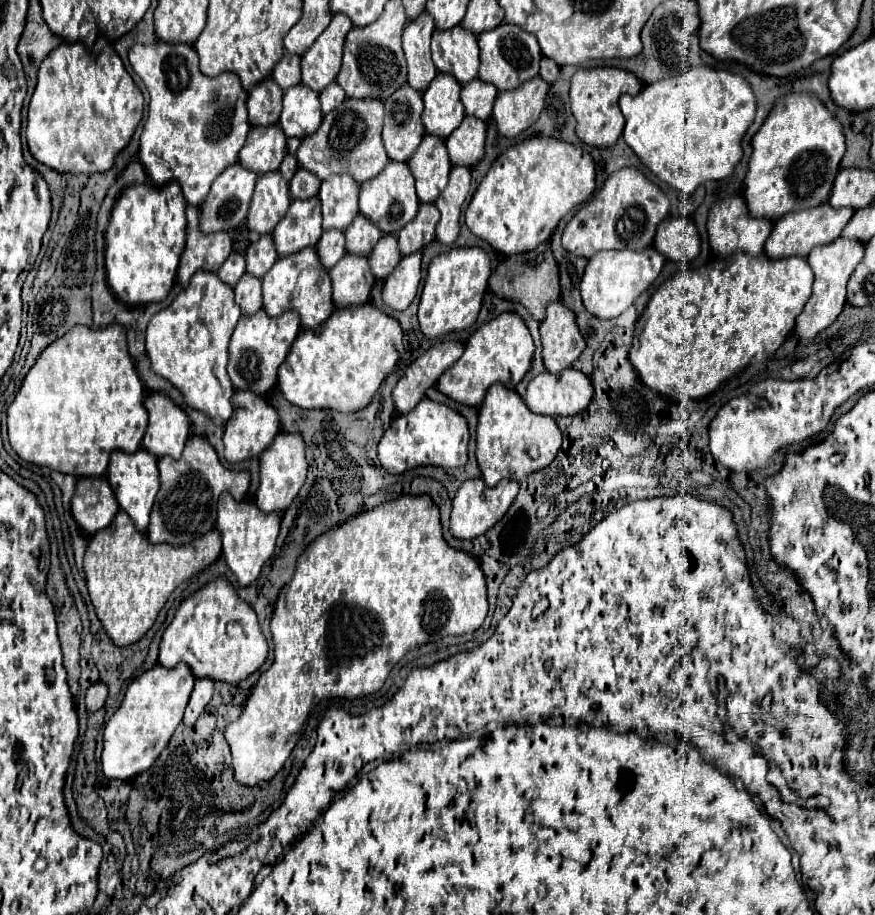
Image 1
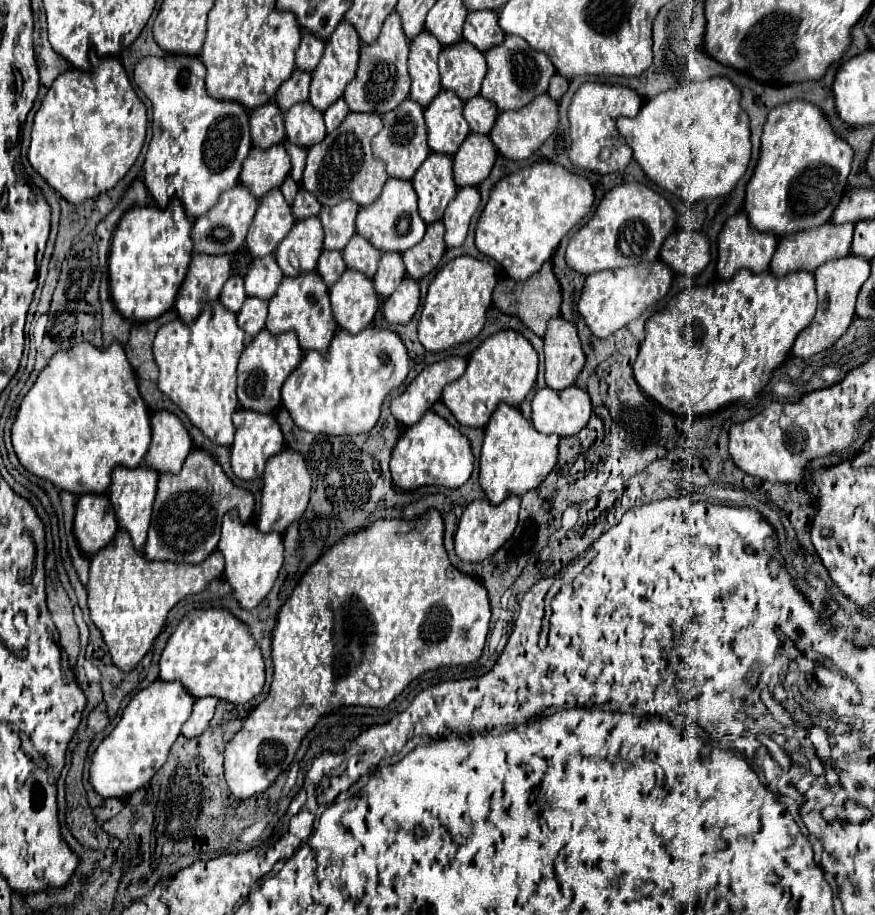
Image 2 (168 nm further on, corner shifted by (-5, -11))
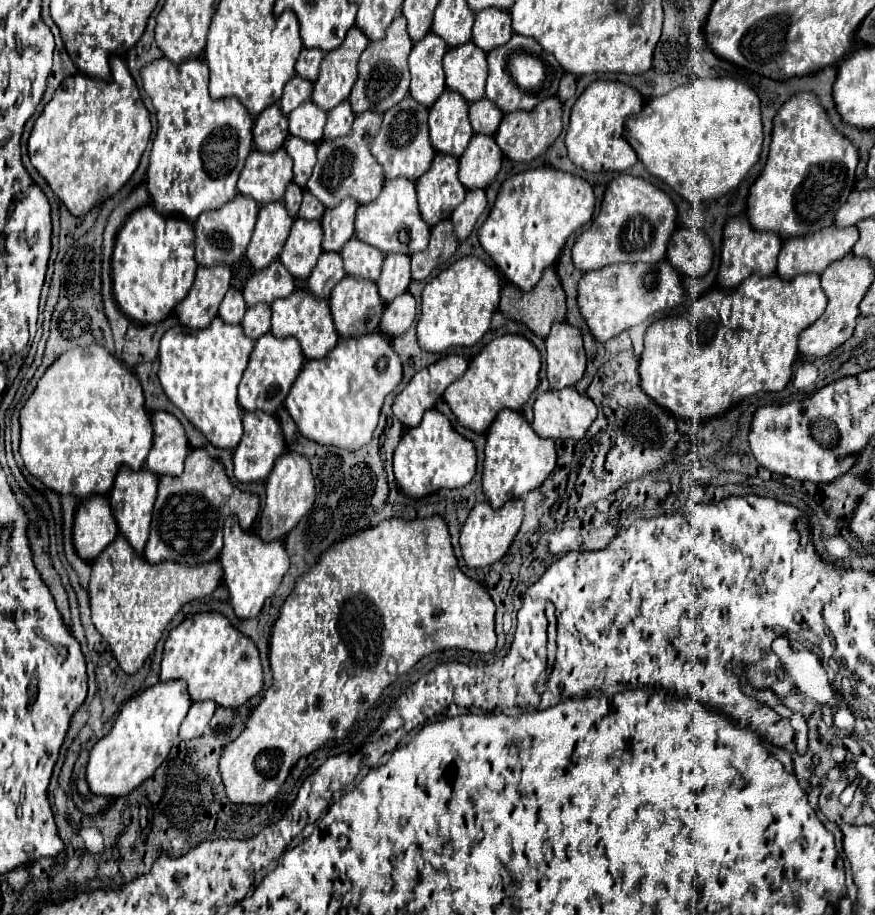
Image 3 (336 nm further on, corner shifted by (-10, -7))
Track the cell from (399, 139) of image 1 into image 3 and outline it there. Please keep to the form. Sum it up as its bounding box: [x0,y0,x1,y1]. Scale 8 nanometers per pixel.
[371,96,435,182]

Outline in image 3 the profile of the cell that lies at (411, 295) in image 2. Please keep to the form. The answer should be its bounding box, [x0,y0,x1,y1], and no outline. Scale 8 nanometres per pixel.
[381,292,417,338]

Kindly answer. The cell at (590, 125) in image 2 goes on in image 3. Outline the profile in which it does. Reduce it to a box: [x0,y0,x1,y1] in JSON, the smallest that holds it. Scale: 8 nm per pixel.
[565,80,643,172]

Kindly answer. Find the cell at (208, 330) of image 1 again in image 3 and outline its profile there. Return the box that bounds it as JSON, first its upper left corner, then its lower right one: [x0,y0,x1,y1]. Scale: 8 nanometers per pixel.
[159,318,255,450]

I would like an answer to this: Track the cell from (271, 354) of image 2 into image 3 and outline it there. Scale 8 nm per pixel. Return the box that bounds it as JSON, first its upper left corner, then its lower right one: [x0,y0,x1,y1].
[237,332,305,414]

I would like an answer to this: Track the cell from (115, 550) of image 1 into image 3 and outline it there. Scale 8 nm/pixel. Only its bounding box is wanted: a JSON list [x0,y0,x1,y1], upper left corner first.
[89,534,223,674]

